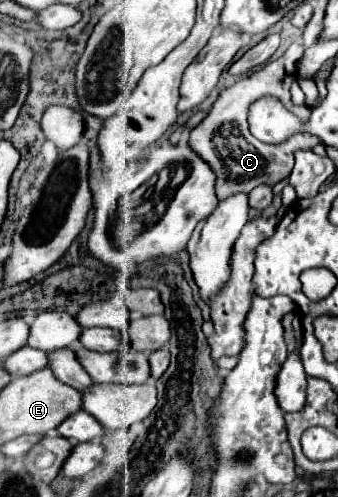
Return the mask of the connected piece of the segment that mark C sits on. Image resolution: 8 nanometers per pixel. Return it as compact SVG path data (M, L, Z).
M299 39L277 61L265 63L265 67L261 67L259 71L243 77L233 87L221 91L221 95L213 103L209 115L191 131L191 137L189 137L191 149L199 157L203 157L203 161L207 161L207 165L217 175L217 179L215 179L217 199L227 199L235 193L249 193L257 185L273 187L275 183L289 177L289 173L293 169L293 161L295 161L295 157L293 157L295 151L313 149L317 145L317 143L311 143L311 139L305 135L295 135L295 137L291 137L291 141L287 141L283 145L267 145L251 135L249 123L247 123L247 109L249 109L251 101L259 99L263 95L279 97L287 105L287 109L295 111L295 115L301 119L307 119L311 115L311 107L293 105L291 93L289 93L291 79L295 75L295 65L301 59L301 55L303 55L303 47L301 47L301 39Z

